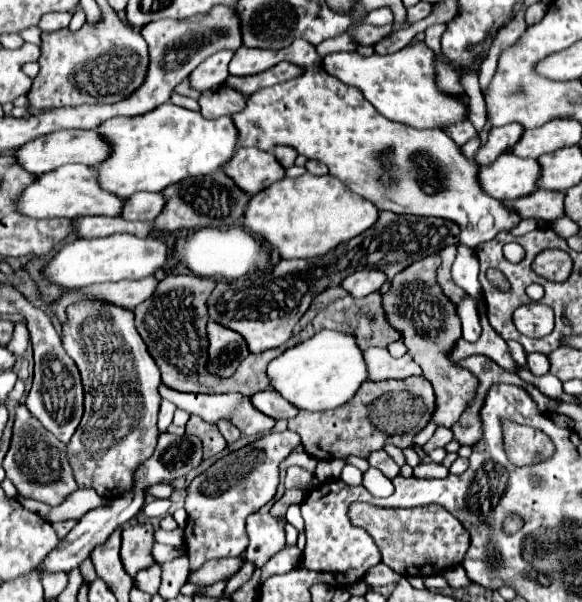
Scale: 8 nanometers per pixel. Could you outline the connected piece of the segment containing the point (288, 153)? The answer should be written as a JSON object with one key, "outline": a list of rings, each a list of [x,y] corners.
{"outline":[[[278,146],[278,148],[274,148],[274,156],[276,156],[276,160],[282,164],[282,168],[288,170],[288,168],[294,164],[294,158],[296,158],[298,154],[296,154],[296,150],[290,150],[290,148],[286,148],[286,146]]]}

